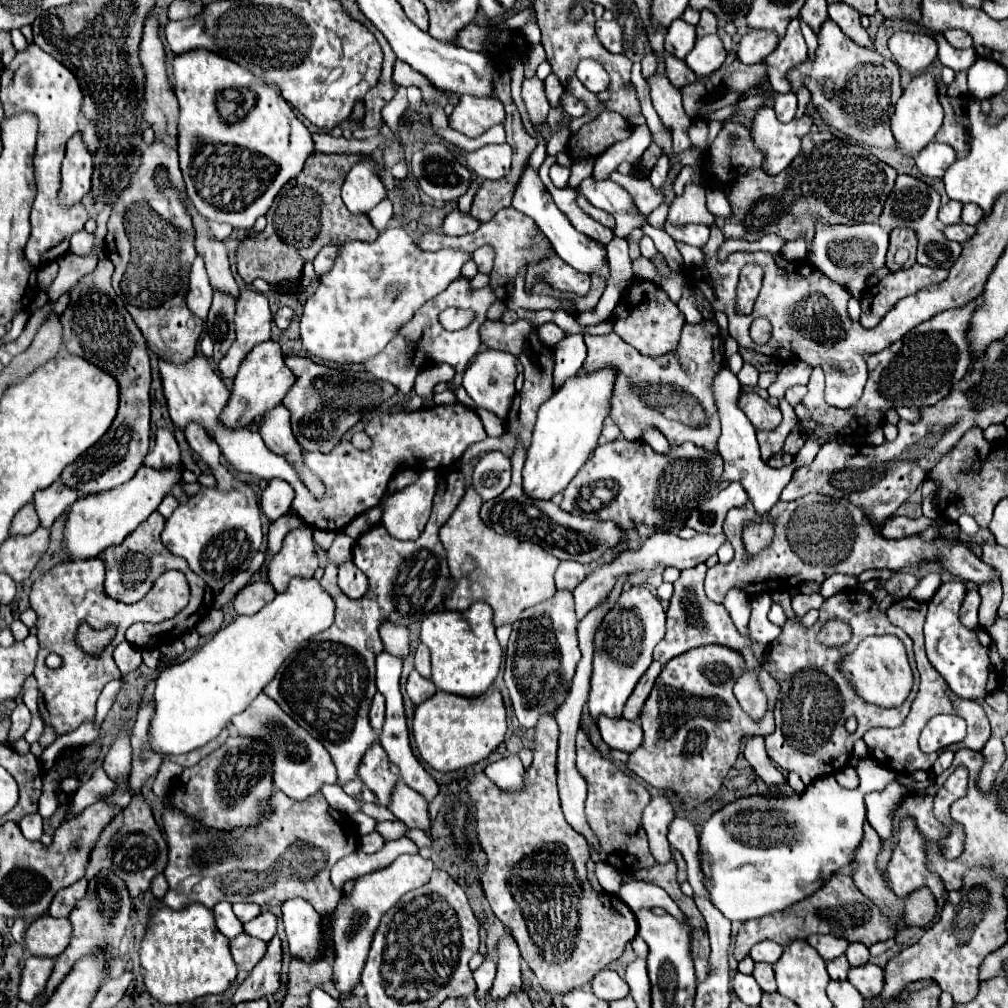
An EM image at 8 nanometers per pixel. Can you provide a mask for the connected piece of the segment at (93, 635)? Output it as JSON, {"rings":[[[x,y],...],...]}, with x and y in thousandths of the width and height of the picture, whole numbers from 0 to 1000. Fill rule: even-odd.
{"rings":[[[82,617],[77,623],[77,633],[75,633],[76,639],[79,639],[85,647],[99,647],[113,631],[113,625],[107,623],[107,625],[91,625],[87,619]]]}

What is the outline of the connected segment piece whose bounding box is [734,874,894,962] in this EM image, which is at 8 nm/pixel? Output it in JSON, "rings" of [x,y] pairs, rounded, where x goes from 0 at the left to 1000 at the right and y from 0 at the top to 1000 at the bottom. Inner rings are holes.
{"rings":[[[827,867],[817,881],[813,881],[810,887],[798,891],[798,895],[770,907],[762,907],[758,911],[742,913],[736,917],[730,938],[728,938],[728,950],[734,954],[744,946],[744,940],[758,933],[768,933],[774,938],[782,938],[788,933],[802,931],[804,927],[825,927],[831,931],[837,931],[841,935],[855,935],[857,938],[865,938],[873,933],[881,933],[887,929],[887,917],[881,915],[871,899],[863,895],[847,877],[847,873],[839,867]]]}

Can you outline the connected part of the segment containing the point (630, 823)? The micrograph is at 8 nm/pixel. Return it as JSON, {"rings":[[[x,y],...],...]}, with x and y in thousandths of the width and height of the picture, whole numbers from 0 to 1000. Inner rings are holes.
{"rings":[[[575,724],[573,732],[571,732],[571,760],[575,764],[575,768],[579,768],[581,776],[583,776],[583,792],[581,792],[581,812],[583,817],[587,819],[589,827],[595,831],[595,847],[587,847],[589,855],[601,855],[601,857],[609,857],[615,865],[619,867],[627,867],[633,861],[645,861],[651,857],[651,853],[647,851],[645,843],[643,843],[643,833],[637,821],[637,804],[639,800],[645,796],[645,788],[639,780],[625,780],[627,772],[617,768],[605,754],[597,752],[595,746],[585,738],[583,730]]]}

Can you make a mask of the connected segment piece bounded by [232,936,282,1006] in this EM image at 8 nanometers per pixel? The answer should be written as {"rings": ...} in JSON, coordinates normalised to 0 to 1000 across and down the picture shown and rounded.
{"rings":[[[272,929],[266,935],[266,942],[262,950],[254,956],[254,960],[248,964],[248,968],[236,978],[230,996],[256,992],[260,988],[272,986],[278,980],[278,958],[280,958],[280,940],[278,931]]]}

